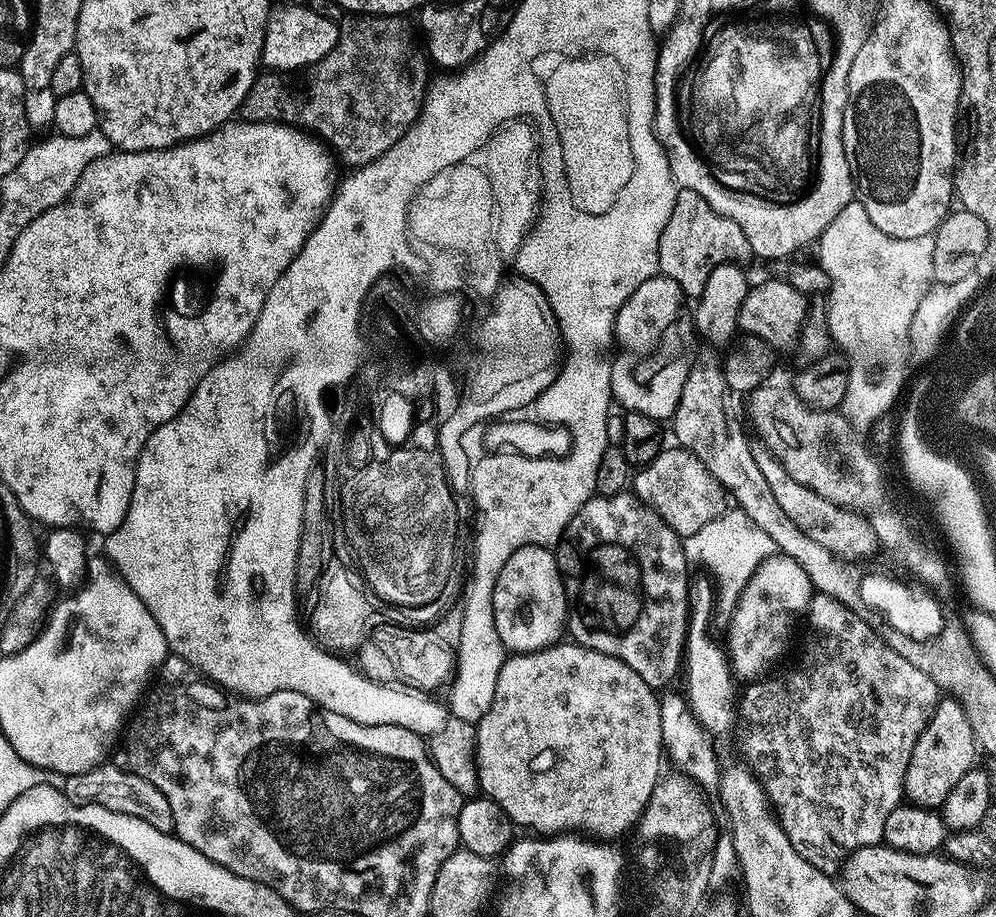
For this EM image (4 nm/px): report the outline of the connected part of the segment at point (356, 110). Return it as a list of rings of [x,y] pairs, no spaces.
[[[349,15],[340,24],[338,42],[334,42],[334,50],[330,50],[326,58],[299,72],[268,70],[257,75],[246,98],[240,103],[239,119],[275,120],[281,124],[311,130],[325,145],[334,149],[339,159],[341,156],[346,163],[353,164],[351,167],[356,170],[374,162],[382,154],[386,154],[390,146],[397,144],[410,130],[410,126],[414,126],[430,87],[429,57],[414,28],[412,33],[411,26],[404,20],[407,19],[403,15]]]

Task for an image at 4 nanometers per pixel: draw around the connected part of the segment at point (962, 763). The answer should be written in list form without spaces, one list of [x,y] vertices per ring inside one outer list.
[[[941,699],[914,746],[914,754],[910,754],[910,766],[904,779],[907,803],[917,804],[919,808],[939,809],[946,794],[954,790],[962,774],[969,772],[977,763],[976,752],[976,734],[966,710],[962,710],[962,706],[954,699]]]

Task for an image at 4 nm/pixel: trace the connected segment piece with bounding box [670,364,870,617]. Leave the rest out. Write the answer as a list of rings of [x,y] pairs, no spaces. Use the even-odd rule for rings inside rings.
[[[696,364],[688,368],[682,386],[682,396],[678,398],[676,413],[672,416],[670,427],[676,435],[675,443],[679,447],[692,452],[710,470],[710,474],[729,497],[736,499],[735,507],[749,519],[754,526],[764,530],[773,539],[777,549],[783,555],[794,558],[802,570],[806,570],[806,578],[810,578],[813,589],[821,596],[829,596],[845,604],[850,611],[862,617],[869,615],[870,606],[864,602],[860,593],[860,574],[849,563],[840,561],[830,554],[824,546],[814,542],[807,534],[802,534],[790,517],[778,506],[774,493],[770,490],[762,470],[758,470],[757,453],[752,452],[748,440],[744,436],[735,436],[728,425],[728,412],[724,409],[724,374],[719,367],[712,364]]]

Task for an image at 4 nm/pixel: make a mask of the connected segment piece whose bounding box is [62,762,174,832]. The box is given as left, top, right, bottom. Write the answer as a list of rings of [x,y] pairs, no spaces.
[[[106,762],[94,770],[65,777],[62,791],[64,796],[75,804],[102,805],[104,809],[114,810],[116,813],[142,818],[142,822],[150,822],[154,830],[172,832],[174,818],[170,814],[170,802],[166,802],[162,790],[158,790],[158,786],[154,786],[146,778],[133,772],[122,771],[113,763]]]

